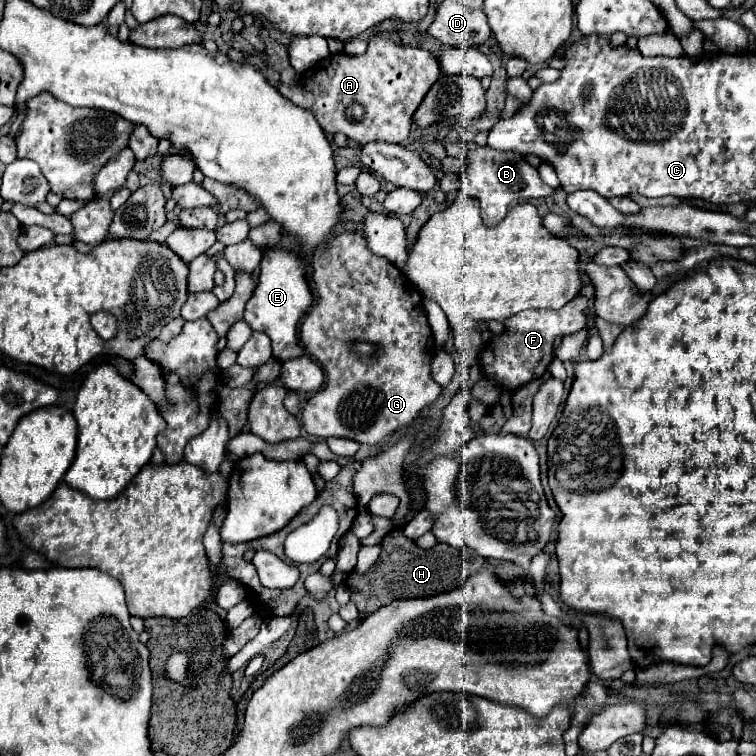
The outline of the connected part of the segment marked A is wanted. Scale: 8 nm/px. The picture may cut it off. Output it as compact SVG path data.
M370 37L366 53L362 53L358 57L352 57L346 53L328 55L326 59L322 59L320 63L316 63L314 67L304 71L300 75L298 83L294 83L294 85L280 83L278 91L286 99L290 99L306 109L312 109L320 127L330 135L344 133L348 139L354 139L360 145L366 145L372 141L402 143L410 133L414 111L422 103L428 89L436 83L438 75L440 75L440 65L430 51L426 51L422 47L404 47L404 45L398 45L384 37Z

